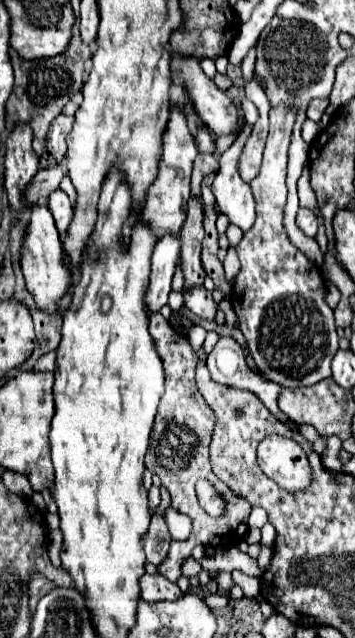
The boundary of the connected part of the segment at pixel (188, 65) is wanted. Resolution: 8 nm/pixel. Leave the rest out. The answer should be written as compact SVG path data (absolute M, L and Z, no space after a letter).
M172 54L172 80L174 84L180 84L180 86L188 86L188 94L196 106L196 112L200 114L200 118L204 118L206 126L216 134L216 136L222 136L222 134L240 134L246 126L242 114L240 114L240 108L228 98L228 94L224 90L220 90L214 80L210 80L198 62L184 62L182 58L176 58L176 54Z

